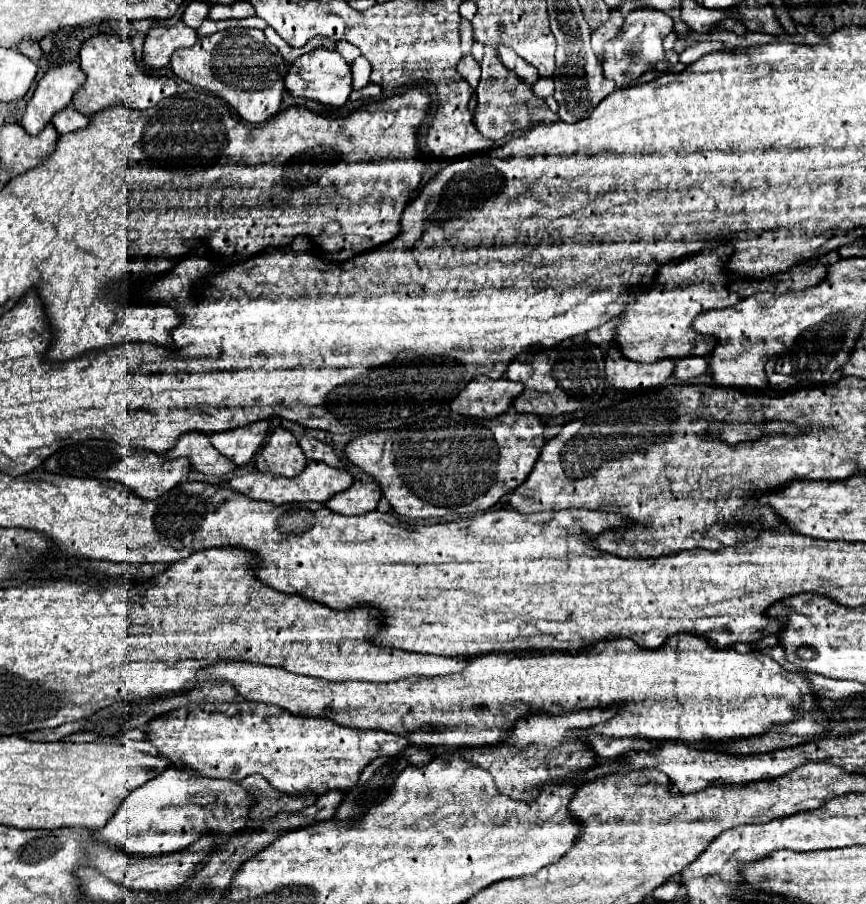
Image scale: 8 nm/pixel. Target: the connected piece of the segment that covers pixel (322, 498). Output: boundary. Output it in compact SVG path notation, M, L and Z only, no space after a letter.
M311 461L305 467L303 475L299 475L295 479L285 479L281 485L287 489L285 501L319 501L319 503L325 503L335 493L351 487L351 483L353 483L353 477L347 471L333 469L321 461Z

